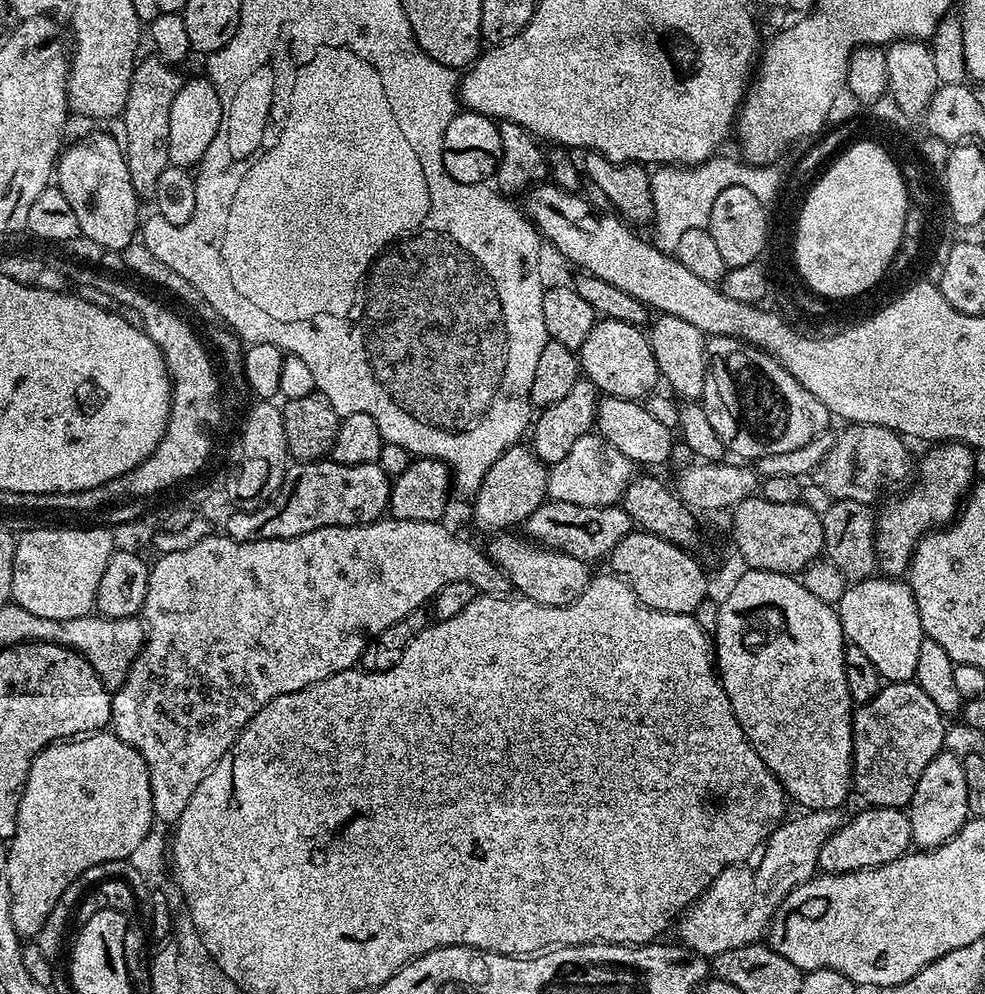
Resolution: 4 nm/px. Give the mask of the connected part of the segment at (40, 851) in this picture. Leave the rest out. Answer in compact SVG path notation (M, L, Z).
M101 730L93 732L89 735L79 738L73 738L58 744L49 744L36 755L34 762L30 766L30 774L26 778L26 786L22 794L22 802L18 810L18 826L13 834L10 843L7 845L8 861L6 862L6 878L10 882L10 918L14 922L14 930L18 930L18 934L22 938L36 938L40 931L49 927L52 911L54 906L58 906L58 902L62 898L62 894L66 894L66 890L70 885L76 883L76 879L86 870L90 870L90 866L98 866L102 862L110 862L111 860L128 860L134 854L134 850L138 850L142 840L146 838L148 832L153 831L154 817L152 814L152 794L150 792L150 774L146 762L142 758L142 754L138 754L138 750L134 750L134 746L130 746L126 742L122 742L122 738L118 738L111 731Z

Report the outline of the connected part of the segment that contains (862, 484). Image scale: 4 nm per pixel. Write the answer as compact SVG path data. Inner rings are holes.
M849 423L845 428L848 429L841 436L833 439L831 450L810 476L811 483L822 486L822 490L828 491L833 500L849 500L872 506L883 494L884 488L900 484L908 475L913 475L914 460L912 464L909 441L900 433L873 424Z

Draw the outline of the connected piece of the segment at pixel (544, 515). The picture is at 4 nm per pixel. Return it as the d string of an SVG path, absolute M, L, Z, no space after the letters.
M548 498L530 518L525 520L522 525L523 535L529 540L537 543L542 548L553 548L562 554L570 554L570 558L578 558L585 562L600 560L611 557L614 546L622 542L622 538L634 530L634 525L630 514L620 504L611 504L610 506L574 506L574 502L558 502Z

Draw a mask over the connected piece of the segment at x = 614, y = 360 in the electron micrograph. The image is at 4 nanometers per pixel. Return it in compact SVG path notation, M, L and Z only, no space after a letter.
M597 319L590 334L586 334L586 342L582 342L578 350L578 359L581 373L604 396L643 401L655 389L652 387L662 380L651 339L643 327L630 322Z

